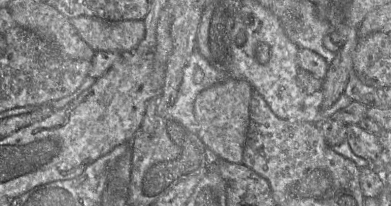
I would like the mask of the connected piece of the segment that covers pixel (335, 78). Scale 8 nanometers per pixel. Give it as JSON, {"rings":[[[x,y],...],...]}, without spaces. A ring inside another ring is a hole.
{"rings":[[[342,23],[336,26],[342,36],[342,46],[329,65],[327,74],[322,81],[322,110],[330,108],[344,93],[349,76],[353,69],[353,55],[358,43],[358,28]]]}

